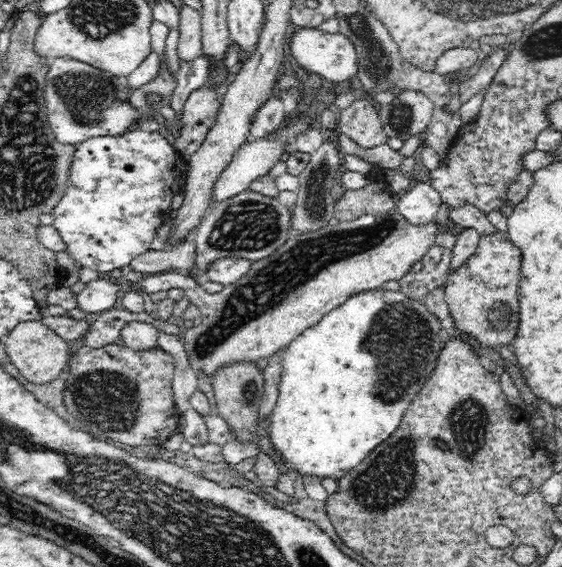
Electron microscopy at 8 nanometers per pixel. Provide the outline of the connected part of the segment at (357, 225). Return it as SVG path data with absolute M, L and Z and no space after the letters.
M397 209L383 215L370 213L361 215L358 219L349 222L340 222L335 227L325 226L320 230L307 231L305 234L291 231L287 242L265 257L265 259L252 262L247 275L235 283L226 285L218 293L208 293L197 284L195 277L177 272L161 272L145 275L136 285L152 295L155 292L179 288L184 291L189 303L196 305L201 311L201 325L187 329L183 346L189 358L189 364L195 372L200 370L212 377L219 365L229 364L236 360L258 360L263 357L278 356L279 349L287 347L302 331L316 325L326 314L347 302L352 295L361 291L371 291L380 288L387 281L398 281L404 278L417 261L427 254L427 251L436 245L436 235L441 231L453 231L457 227L461 231L463 225L455 224L451 219L445 223L436 223L431 220L427 224L410 223Z

